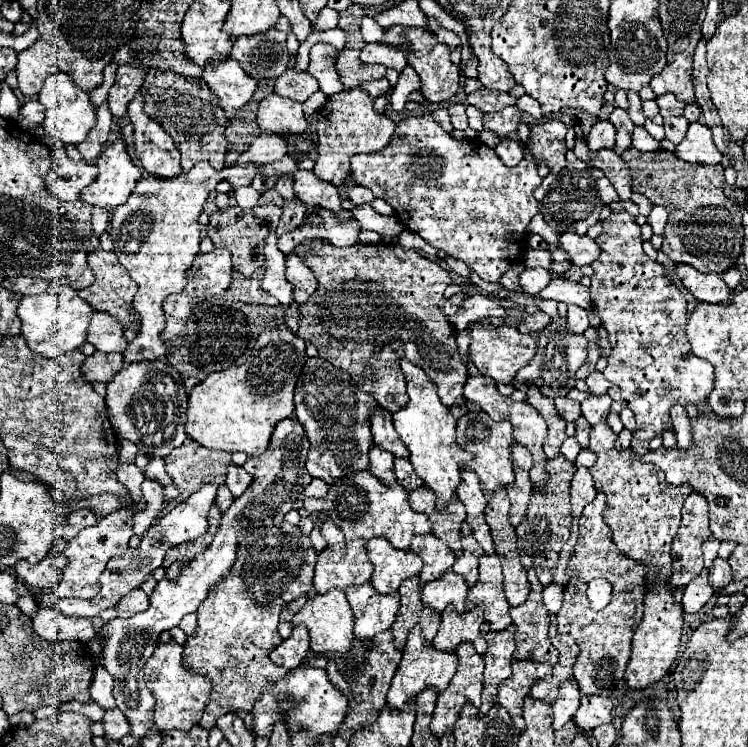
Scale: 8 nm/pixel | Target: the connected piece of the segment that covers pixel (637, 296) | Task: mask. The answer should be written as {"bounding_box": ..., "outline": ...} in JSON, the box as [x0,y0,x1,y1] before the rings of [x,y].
{"bounding_box":[590,210,714,456],"outline":[[[626,210],[612,212],[610,218],[608,218],[606,222],[602,222],[602,226],[604,226],[604,230],[602,230],[602,234],[596,238],[598,246],[602,248],[602,254],[600,254],[600,258],[592,264],[594,276],[592,276],[592,284],[590,284],[592,304],[594,304],[594,308],[600,312],[602,326],[604,326],[606,332],[608,332],[608,342],[610,342],[610,348],[612,348],[612,352],[610,352],[610,356],[608,356],[608,366],[606,366],[606,370],[604,370],[602,374],[604,374],[604,378],[606,378],[608,382],[616,384],[616,386],[622,390],[622,402],[624,402],[624,406],[630,408],[630,410],[634,412],[634,416],[636,416],[636,424],[638,424],[638,426],[636,426],[636,432],[632,434],[632,444],[630,444],[630,448],[632,448],[638,456],[642,456],[642,454],[648,452],[648,442],[650,442],[656,434],[662,434],[662,430],[668,426],[668,422],[670,422],[670,420],[668,420],[668,410],[670,410],[672,404],[696,404],[696,406],[700,406],[700,404],[706,402],[706,398],[708,398],[708,394],[710,394],[710,390],[712,390],[714,370],[712,370],[712,364],[708,364],[708,362],[704,362],[704,360],[700,360],[700,358],[696,358],[696,356],[692,354],[692,350],[690,350],[690,346],[688,346],[688,338],[686,338],[686,322],[688,322],[686,298],[684,298],[684,294],[674,286],[674,282],[672,282],[670,276],[666,274],[664,266],[658,264],[658,262],[654,262],[654,260],[650,260],[650,258],[644,254],[644,250],[642,250],[642,240],[640,240],[640,226],[634,222],[634,216],[630,216]]]}

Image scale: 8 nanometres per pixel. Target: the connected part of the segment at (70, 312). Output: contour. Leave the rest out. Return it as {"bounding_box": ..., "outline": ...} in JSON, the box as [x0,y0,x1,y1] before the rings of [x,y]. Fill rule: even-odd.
{"bounding_box":[16,278,92,358],"outline":[[[60,278],[60,280],[50,280],[48,290],[42,294],[22,296],[16,314],[22,322],[20,336],[26,340],[28,348],[46,358],[56,358],[70,350],[76,350],[86,342],[86,330],[90,324],[92,306],[78,298],[76,290],[70,288],[66,278]]]}

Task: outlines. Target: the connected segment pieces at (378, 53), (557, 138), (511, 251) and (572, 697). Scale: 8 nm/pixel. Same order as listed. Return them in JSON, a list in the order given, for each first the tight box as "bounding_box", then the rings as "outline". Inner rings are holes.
[{"bounding_box":[360,44,406,72],"outline":[[[366,44],[360,52],[360,60],[366,64],[382,64],[386,68],[394,68],[396,72],[402,72],[406,68],[402,50],[384,44]]]},{"bounding_box":[526,120,566,172],"outline":[[[552,120],[546,124],[532,124],[530,126],[530,140],[526,142],[528,150],[536,160],[548,164],[552,172],[560,172],[566,166],[566,126],[560,120]]]},{"bounding_box":[350,114,542,284],"outline":[[[424,114],[400,120],[390,144],[382,150],[372,154],[354,154],[350,158],[350,178],[354,184],[370,188],[376,198],[388,202],[394,208],[396,218],[406,224],[408,230],[420,234],[428,244],[444,250],[452,258],[466,262],[484,282],[498,284],[510,264],[524,260],[528,248],[526,228],[538,212],[538,202],[532,192],[542,182],[534,162],[522,160],[518,166],[508,168],[494,150],[480,140],[468,140],[468,144],[464,144],[444,132],[430,114]]]},{"bounding_box":[552,680,580,730],"outline":[[[564,680],[558,686],[558,698],[552,704],[554,708],[554,730],[560,730],[566,722],[570,722],[580,706],[580,690],[574,680]]]}]

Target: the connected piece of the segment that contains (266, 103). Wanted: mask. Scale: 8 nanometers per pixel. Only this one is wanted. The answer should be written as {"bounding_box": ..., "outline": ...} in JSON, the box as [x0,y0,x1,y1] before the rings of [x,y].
{"bounding_box":[258,94,308,136],"outline":[[[270,94],[258,106],[258,126],[266,134],[276,136],[300,136],[308,132],[308,120],[302,112],[302,104],[290,98]]]}

